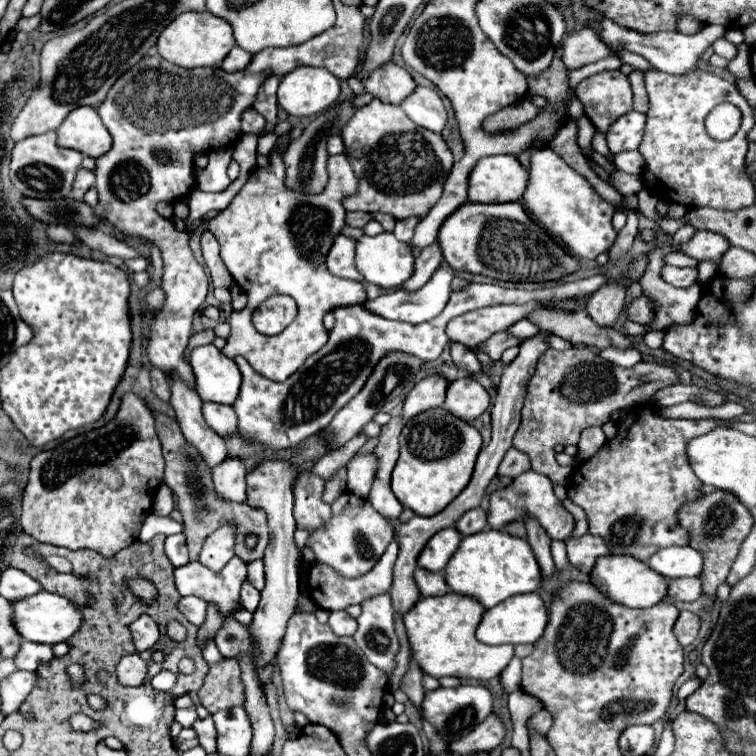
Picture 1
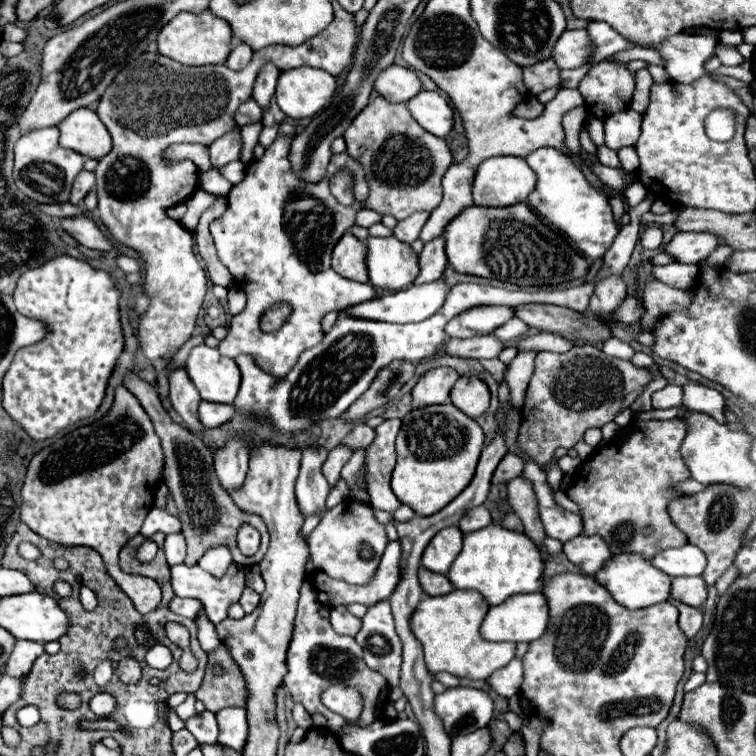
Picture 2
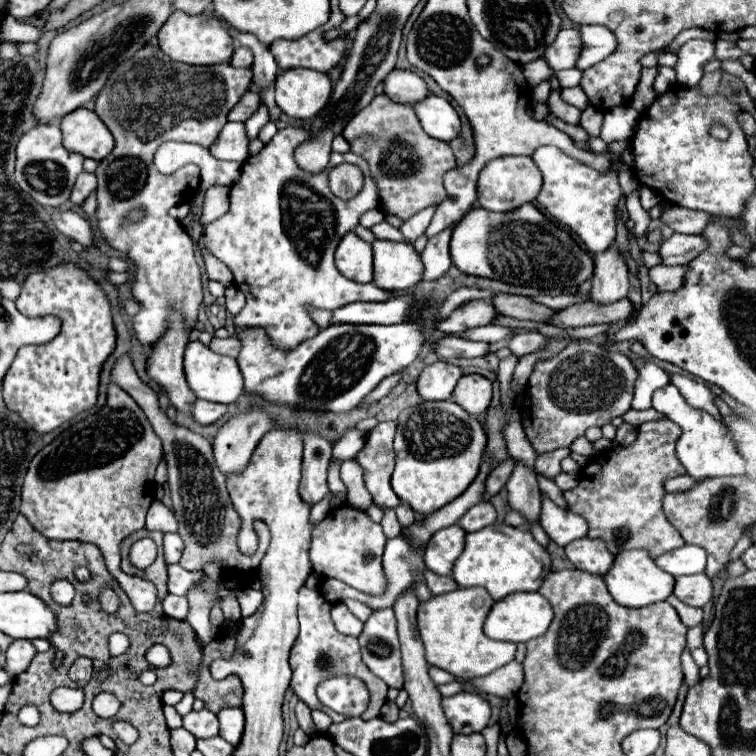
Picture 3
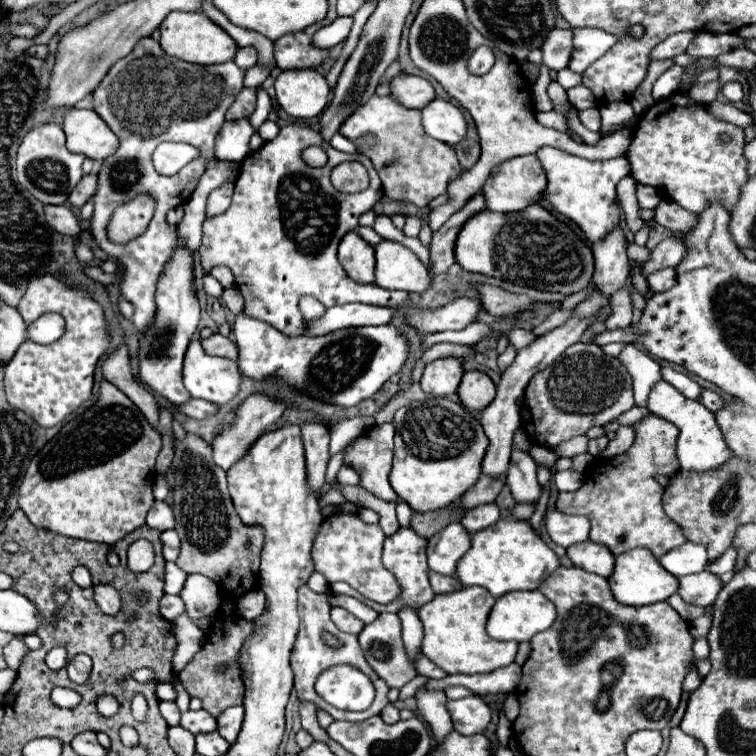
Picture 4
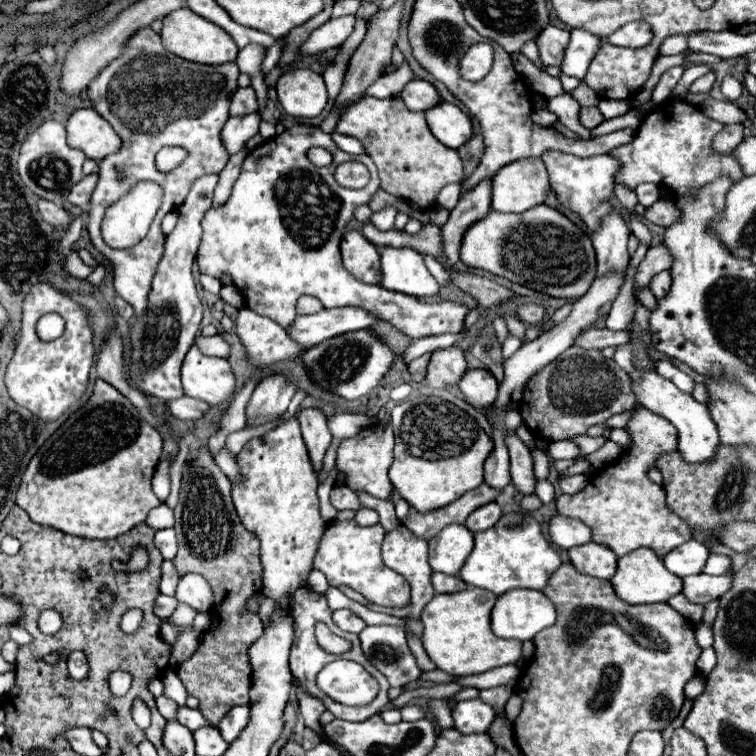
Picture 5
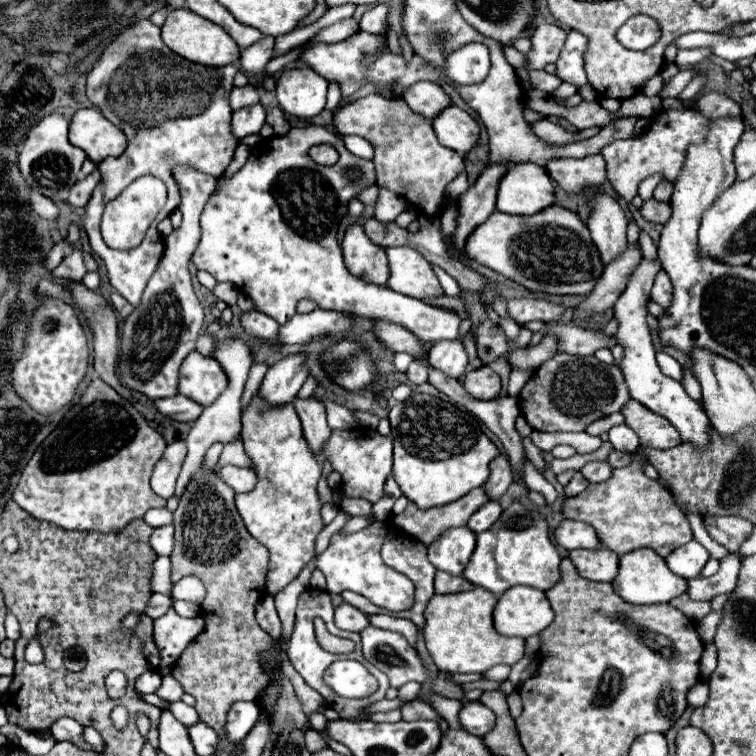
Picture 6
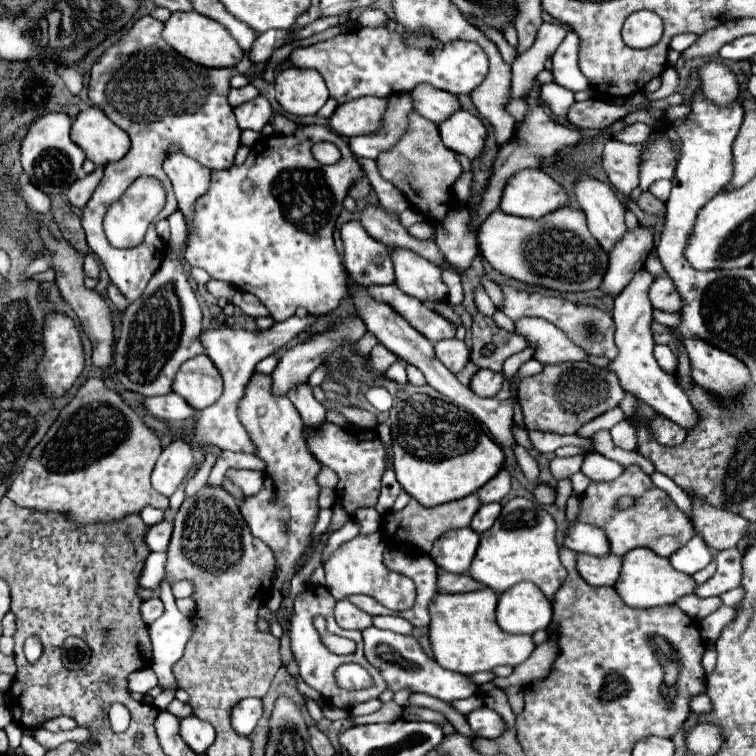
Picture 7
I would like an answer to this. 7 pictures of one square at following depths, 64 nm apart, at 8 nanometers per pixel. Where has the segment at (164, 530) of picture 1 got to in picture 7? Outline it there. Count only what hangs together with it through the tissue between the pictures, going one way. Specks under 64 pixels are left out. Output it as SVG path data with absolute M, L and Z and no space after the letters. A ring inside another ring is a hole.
M146 508L146 510L142 510L140 512L140 518L148 524L148 526L154 526L154 524L158 524L158 522L164 522L166 518L164 518L164 512L162 510L156 510L156 508Z

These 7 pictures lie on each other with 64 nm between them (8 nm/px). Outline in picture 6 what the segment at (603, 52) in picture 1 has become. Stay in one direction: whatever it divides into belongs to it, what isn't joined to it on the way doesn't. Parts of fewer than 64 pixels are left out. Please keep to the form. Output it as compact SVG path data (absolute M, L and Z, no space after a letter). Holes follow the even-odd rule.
M540 22L532 36L532 50L526 54L530 68L544 68L546 64L556 62L566 36L566 30L548 22Z

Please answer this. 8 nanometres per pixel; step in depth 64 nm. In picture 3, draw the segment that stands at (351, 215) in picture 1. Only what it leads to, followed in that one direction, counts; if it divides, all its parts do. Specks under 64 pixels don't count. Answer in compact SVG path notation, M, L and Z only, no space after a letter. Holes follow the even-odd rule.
M378 208L368 210L368 212L364 212L364 214L360 216L360 224L366 226L366 228L372 228L374 224L378 224L378 222L382 222L382 220L384 220L384 214L382 214Z

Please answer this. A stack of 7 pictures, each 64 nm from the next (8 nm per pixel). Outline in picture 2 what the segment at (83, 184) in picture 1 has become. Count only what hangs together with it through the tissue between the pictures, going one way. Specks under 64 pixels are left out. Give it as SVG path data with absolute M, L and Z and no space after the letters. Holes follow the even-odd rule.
M82 170L76 180L74 180L74 186L72 186L72 194L70 194L70 202L72 204L80 204L84 200L84 196L94 188L96 184L96 178L94 178L94 172L88 172L88 170Z

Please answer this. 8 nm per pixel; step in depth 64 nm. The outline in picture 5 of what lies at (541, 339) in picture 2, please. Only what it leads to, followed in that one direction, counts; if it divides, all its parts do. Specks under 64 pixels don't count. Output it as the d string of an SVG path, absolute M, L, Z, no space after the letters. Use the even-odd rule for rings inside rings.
M504 316L506 318L506 324L508 324L508 330L510 330L510 334L512 336L516 336L516 338L520 338L520 342L524 342L524 338L526 338L526 328L524 328L524 324L520 322L520 320L516 320L514 316Z

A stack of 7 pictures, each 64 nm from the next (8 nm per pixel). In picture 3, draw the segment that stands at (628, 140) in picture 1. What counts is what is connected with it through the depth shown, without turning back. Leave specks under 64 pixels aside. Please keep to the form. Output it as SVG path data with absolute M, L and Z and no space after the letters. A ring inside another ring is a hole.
M632 106L612 108L612 112L604 114L604 126L602 126L600 138L608 144L632 140L634 132L638 128L638 118L640 118L640 114Z

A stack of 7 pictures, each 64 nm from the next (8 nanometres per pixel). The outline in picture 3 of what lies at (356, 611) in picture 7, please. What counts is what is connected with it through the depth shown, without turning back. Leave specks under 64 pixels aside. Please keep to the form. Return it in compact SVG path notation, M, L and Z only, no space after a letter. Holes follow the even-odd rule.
M342 602L332 606L332 622L338 632L348 636L358 636L362 632L362 620L358 620Z

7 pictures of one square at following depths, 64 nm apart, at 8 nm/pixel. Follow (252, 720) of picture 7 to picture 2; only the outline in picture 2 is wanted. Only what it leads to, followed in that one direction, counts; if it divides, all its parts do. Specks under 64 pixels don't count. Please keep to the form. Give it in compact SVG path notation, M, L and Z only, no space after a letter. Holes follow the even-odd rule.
M224 708L216 712L218 720L218 744L242 752L248 740L248 716L246 708Z

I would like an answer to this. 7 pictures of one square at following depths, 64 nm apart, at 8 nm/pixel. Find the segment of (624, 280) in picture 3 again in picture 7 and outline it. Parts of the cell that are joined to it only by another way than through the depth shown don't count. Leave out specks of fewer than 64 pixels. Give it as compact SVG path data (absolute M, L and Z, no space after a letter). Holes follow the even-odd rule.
M580 174L576 184L576 198L586 214L588 228L606 254L622 240L626 234L624 206L618 200L612 186L602 184L588 174Z

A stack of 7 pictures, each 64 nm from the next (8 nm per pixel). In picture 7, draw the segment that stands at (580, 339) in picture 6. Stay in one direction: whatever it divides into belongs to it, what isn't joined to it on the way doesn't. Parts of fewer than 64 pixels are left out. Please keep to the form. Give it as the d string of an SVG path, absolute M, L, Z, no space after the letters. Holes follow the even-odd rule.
M540 318L516 320L516 332L536 348L534 358L542 364L558 364L564 360L584 360L588 352L574 344L566 332Z

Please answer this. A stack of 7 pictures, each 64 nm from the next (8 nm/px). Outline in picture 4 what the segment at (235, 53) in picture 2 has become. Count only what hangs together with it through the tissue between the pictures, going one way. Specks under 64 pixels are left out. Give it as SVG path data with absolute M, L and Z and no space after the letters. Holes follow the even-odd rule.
M238 48L238 52L236 52L236 56L234 56L234 62L240 66L240 68L244 68L244 70L248 70L248 68L252 68L254 64L256 64L256 50L254 48Z

